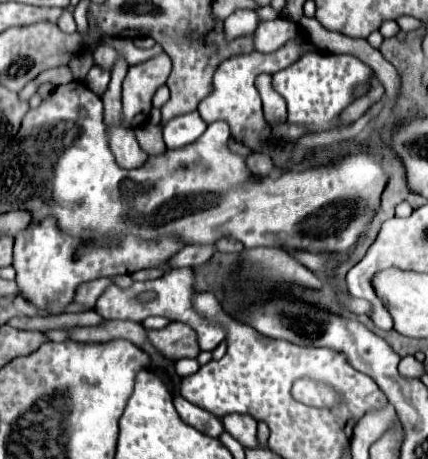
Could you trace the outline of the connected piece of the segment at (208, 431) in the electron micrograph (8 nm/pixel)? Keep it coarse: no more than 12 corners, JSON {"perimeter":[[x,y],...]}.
{"perimeter":[[182,396],[174,408],[186,424],[206,436],[224,432],[220,418],[190,404]]}

